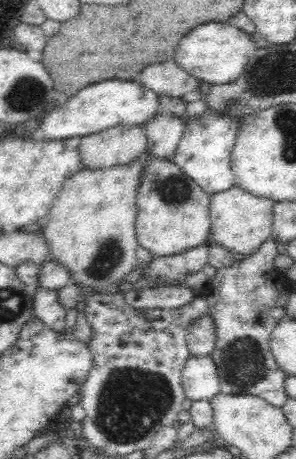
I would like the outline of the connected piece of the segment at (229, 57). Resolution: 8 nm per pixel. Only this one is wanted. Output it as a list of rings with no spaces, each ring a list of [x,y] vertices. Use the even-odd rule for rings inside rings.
[[[207,22],[190,30],[176,48],[175,62],[206,86],[234,82],[244,73],[256,46],[251,36],[227,22]]]

